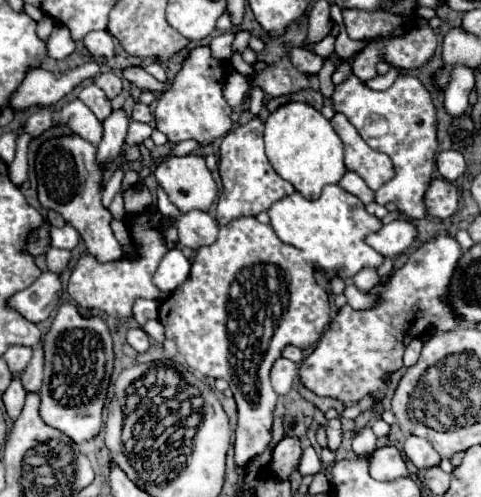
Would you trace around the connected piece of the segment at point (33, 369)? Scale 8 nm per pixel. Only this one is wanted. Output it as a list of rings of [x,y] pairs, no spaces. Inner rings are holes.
[[[37,345],[33,349],[33,359],[27,365],[27,369],[21,375],[21,385],[27,393],[39,393],[41,387],[41,377],[43,377],[43,349]]]

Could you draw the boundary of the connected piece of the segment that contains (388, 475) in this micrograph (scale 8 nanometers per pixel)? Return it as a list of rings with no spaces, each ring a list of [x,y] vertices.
[[[381,447],[371,455],[371,477],[379,481],[393,481],[397,477],[409,475],[401,453],[395,447]]]

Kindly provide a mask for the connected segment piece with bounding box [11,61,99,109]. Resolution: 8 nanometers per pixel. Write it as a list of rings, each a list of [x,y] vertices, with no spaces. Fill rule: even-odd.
[[[87,61],[67,73],[55,75],[45,69],[29,69],[19,89],[11,95],[13,109],[27,109],[31,105],[55,105],[59,99],[69,95],[85,79],[91,79],[99,73],[99,65]]]

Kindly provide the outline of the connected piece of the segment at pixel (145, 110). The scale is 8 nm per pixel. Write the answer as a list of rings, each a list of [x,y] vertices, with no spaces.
[[[137,101],[137,103],[133,105],[131,119],[133,119],[133,121],[141,121],[141,123],[151,123],[153,113],[151,113],[151,109],[149,109],[147,105],[143,105],[143,103],[139,103],[139,101]]]

